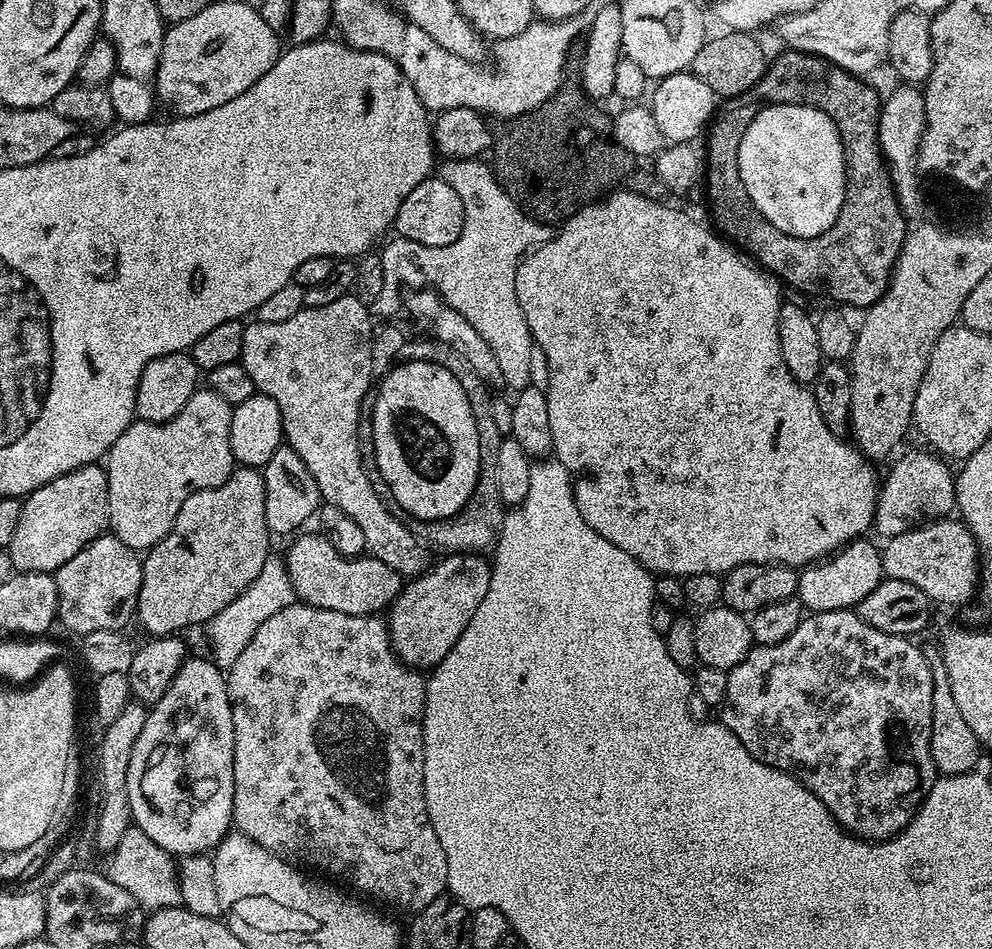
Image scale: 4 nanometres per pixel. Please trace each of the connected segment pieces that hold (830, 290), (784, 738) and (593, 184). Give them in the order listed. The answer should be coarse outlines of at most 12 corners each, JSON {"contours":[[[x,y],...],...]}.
{"contours":[[[785,49],[741,96],[810,105],[843,144],[834,226],[748,240],[800,292],[865,310],[892,281],[909,221],[871,83]],[[855,610],[727,669],[718,715],[845,832],[938,779],[932,668]],[[575,79],[495,133],[496,179],[559,226],[634,170]]]}

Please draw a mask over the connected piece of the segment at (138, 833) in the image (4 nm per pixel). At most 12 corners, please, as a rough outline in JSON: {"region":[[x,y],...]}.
{"region":[[130,826],[104,875],[145,910],[181,903],[177,861]]}

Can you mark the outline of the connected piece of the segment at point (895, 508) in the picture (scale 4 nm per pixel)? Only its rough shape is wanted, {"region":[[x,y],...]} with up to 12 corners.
{"region":[[902,455],[881,481],[874,530],[888,539],[947,517],[955,475]]}

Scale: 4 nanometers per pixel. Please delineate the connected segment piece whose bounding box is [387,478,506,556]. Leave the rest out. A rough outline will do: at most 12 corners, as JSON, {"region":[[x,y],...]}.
{"region":[[476,481],[463,508],[441,520],[390,511],[433,553],[484,554],[506,515],[496,483]]}

